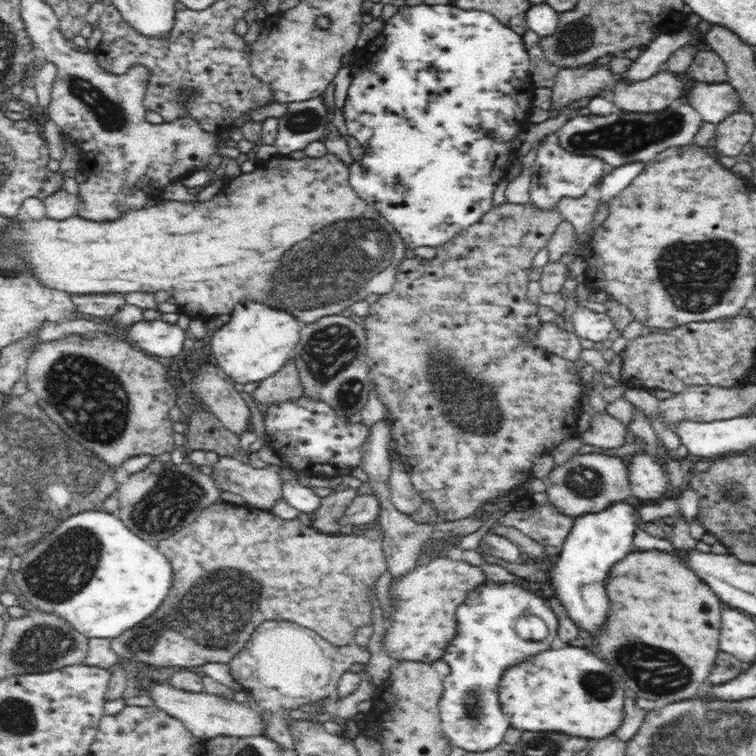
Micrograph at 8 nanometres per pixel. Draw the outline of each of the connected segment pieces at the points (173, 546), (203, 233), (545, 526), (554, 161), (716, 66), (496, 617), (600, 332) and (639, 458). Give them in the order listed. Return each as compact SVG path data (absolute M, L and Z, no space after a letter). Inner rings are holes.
M228 501L205 506L195 519L170 538L156 542L158 550L166 555L172 567L171 592L154 614L110 639L110 648L119 658L143 662L152 666L152 670L171 666L202 667L207 662L227 663L232 660L243 649L248 636L266 620L286 620L305 626L334 646L352 645L358 628L372 624L360 620L366 616L342 612L336 602L336 594L340 594L342 598L344 594L348 594L344 600L350 600L350 594L354 594L354 590L358 590L360 586L372 588L385 571L384 534L378 527L350 534L323 534L297 518L282 520L255 506Z
M329 152L320 158L302 157L291 159L288 156L274 156L259 162L254 171L250 173L232 174L231 179L223 186L210 202L165 201L165 204L155 204L142 210L126 210L122 218L114 222L97 222L94 220L72 216L64 220L50 220L47 217L33 221L15 220L12 218L10 226L2 232L2 237L14 241L18 245L18 253L22 253L22 260L26 261L28 268L38 276L37 280L48 288L61 290L72 294L98 294L98 292L158 292L166 290L172 298L176 298L179 308L188 310L188 316L194 319L205 320L204 316L212 314L230 314L237 302L258 301L262 305L286 310L292 313L298 322L303 324L317 321L320 317L342 315L348 313L348 306L354 302L362 302L370 298L370 294L386 294L395 285L396 266L406 256L406 243L400 238L398 231L378 212L370 203L358 198L354 190L350 190L348 178L349 167L336 155Z
M514 487L511 491L508 491L510 498L506 498L506 504L498 510L494 511L494 514L499 514L504 512L504 515L500 515L497 524L514 528L522 534L528 536L530 539L538 542L542 546L555 546L561 547L563 542L566 541L572 526L576 518L570 518L569 516L564 516L563 514L558 514L551 504L549 504L548 499L545 494L540 492L529 492L526 488Z
M550 135L539 147L536 158L530 167L532 175L530 179L530 202L536 207L556 207L556 203L562 196L578 198L594 186L595 180L604 174L608 167L606 161L594 155L577 155L567 152L556 143L555 136Z
M698 51L685 70L687 76L704 83L728 82L723 60L714 51Z
M488 584L488 586L478 586L472 592L474 594L468 594L470 598L458 608L458 620L462 630L454 640L454 646L450 646L450 650L442 656L450 666L450 674L443 678L443 693L439 698L442 728L451 748L462 748L467 753L486 752L503 742L511 722L499 706L497 688L500 677L506 668L510 668L510 664L514 666L514 662L523 661L530 655L552 647L550 644L556 636L556 618L546 606L546 602L542 602L539 597L534 598L522 588L514 584ZM524 615L537 616L546 623L548 634L542 640L530 641L519 638L519 634L515 631L516 619Z
M582 304L576 305L571 322L576 336L592 342L602 342L608 338L609 331L614 327L606 313L595 313Z
M634 452L624 456L628 460L629 485L632 496L636 496L645 502L653 502L661 499L668 488L668 476L664 473L663 466L648 452Z

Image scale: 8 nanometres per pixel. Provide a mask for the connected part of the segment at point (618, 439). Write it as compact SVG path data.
M594 412L590 428L580 434L583 444L603 449L616 449L631 439L627 427L606 412Z

